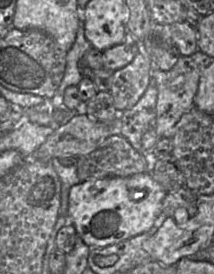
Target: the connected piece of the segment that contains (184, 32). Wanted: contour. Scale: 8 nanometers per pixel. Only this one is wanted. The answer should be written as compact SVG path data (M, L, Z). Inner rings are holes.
M151 20L150 29L142 40L142 45L145 52L155 63L157 57L160 57L166 50L172 47L177 48L182 56L189 56L198 51L197 31L195 27L185 21L172 24L160 24Z

